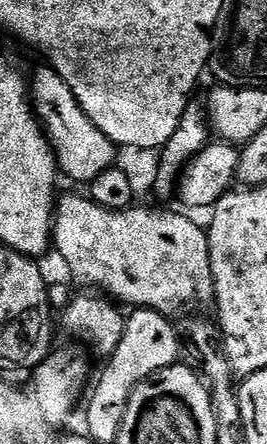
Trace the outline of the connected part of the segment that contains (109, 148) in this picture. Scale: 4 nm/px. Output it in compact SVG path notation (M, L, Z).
M43 66L35 76L33 111L51 143L51 149L55 151L55 163L62 175L64 172L69 179L87 186L101 174L105 174L105 170L116 167L117 146L104 132L97 130L85 110L81 110L73 90L69 90L66 82L50 66Z

